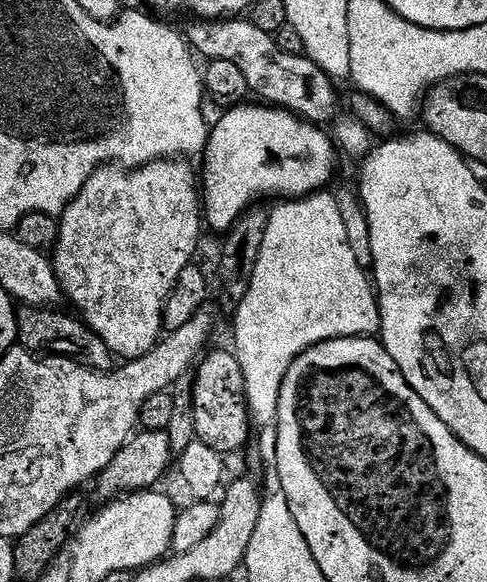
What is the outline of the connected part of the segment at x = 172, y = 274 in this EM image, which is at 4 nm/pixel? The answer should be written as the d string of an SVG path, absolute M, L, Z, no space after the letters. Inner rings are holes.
M166 158L153 160L132 170L120 166L97 168L91 174L91 178L87 178L83 190L79 190L79 194L65 207L59 217L61 229L57 235L57 243L51 249L51 259L57 281L61 284L61 291L67 300L78 308L76 311L80 319L84 320L95 334L99 334L99 338L103 338L103 342L113 352L114 357L125 362L138 360L140 356L148 354L156 344L161 343L165 328L165 307L169 295L173 293L179 282L179 274L183 274L183 270L195 260L193 255L197 252L197 243L201 240L201 228L203 229L203 200L199 195L199 180L195 175L195 168L193 172L189 164L192 163L185 158Z

